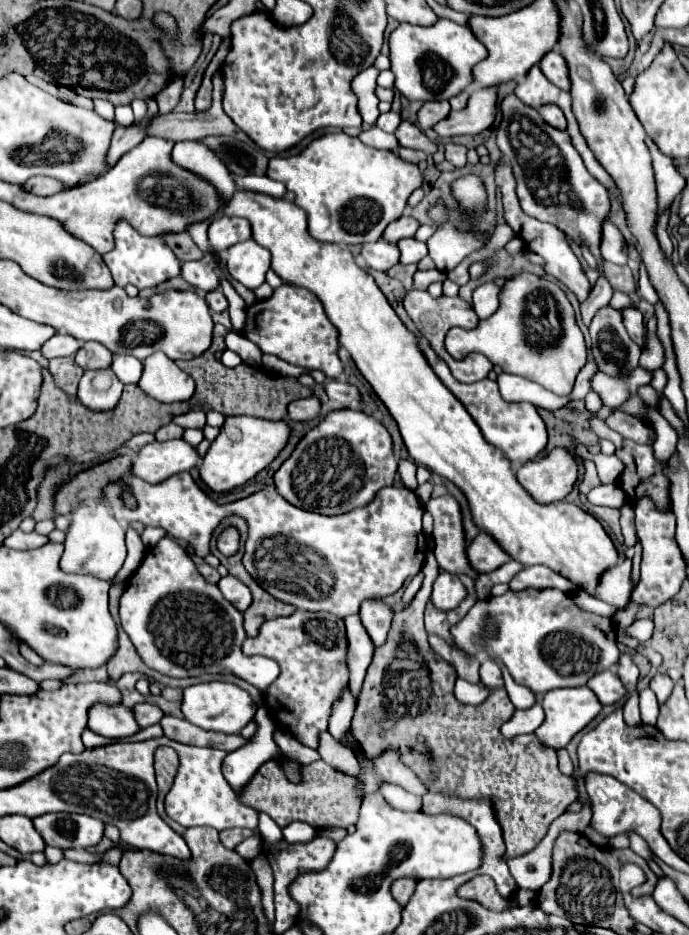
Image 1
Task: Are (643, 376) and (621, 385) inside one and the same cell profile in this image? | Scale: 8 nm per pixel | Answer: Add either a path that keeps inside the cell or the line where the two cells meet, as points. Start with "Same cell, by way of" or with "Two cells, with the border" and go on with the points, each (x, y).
Same cell, by way of (632, 382)

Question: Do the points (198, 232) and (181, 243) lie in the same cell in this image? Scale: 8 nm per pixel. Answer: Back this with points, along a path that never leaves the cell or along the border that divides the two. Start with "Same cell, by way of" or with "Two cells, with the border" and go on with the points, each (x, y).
Two cells, with the border (186, 231), (192, 237), (192, 240), (200, 247), (200, 250), (204, 251), (204, 254), (206, 256)

